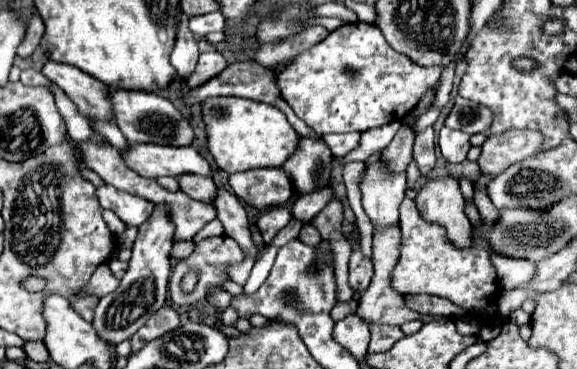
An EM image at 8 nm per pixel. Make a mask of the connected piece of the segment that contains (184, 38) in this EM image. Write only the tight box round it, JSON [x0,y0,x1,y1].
[170,17,198,81]

